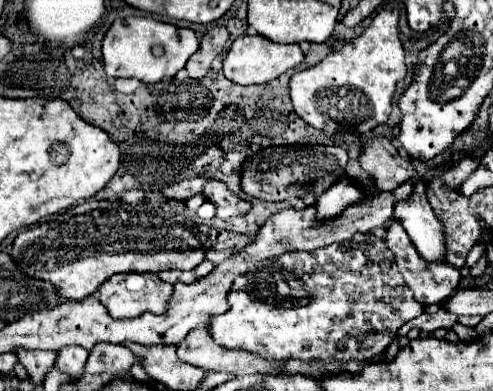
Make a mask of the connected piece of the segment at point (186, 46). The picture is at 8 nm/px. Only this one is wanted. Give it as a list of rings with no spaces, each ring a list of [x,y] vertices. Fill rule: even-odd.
[[[131,18],[127,22],[117,20],[111,24],[111,28],[107,30],[105,38],[103,38],[103,64],[105,64],[105,74],[109,78],[137,78],[145,84],[155,84],[167,76],[175,76],[189,60],[189,56],[199,48],[199,40],[195,36],[195,32],[191,28],[179,28],[167,22],[159,22],[153,18]],[[153,44],[161,44],[165,48],[163,56],[153,56],[151,54],[151,46]]]

